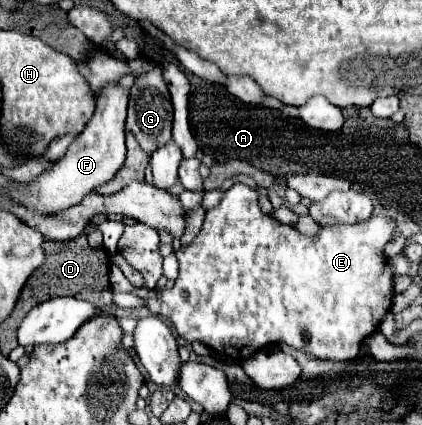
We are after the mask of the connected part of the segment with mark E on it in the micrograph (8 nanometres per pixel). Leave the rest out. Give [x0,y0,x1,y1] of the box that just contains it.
[146,183,398,361]

